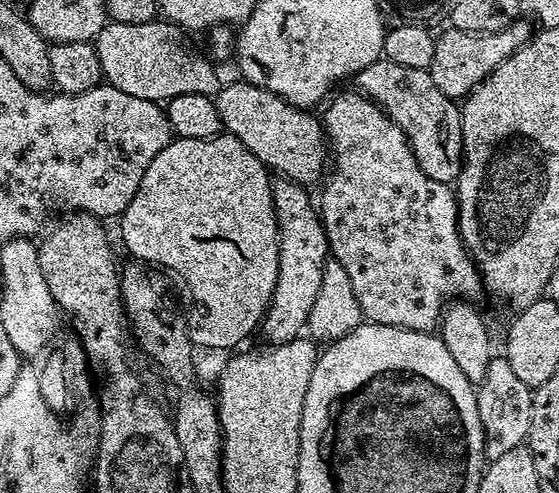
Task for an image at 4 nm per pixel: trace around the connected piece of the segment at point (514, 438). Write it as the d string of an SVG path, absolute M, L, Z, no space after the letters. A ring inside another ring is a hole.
M494 357L487 365L487 377L476 388L479 421L483 425L485 453L489 459L503 457L511 449L522 446L529 438L534 388L523 385L519 376L503 357Z

